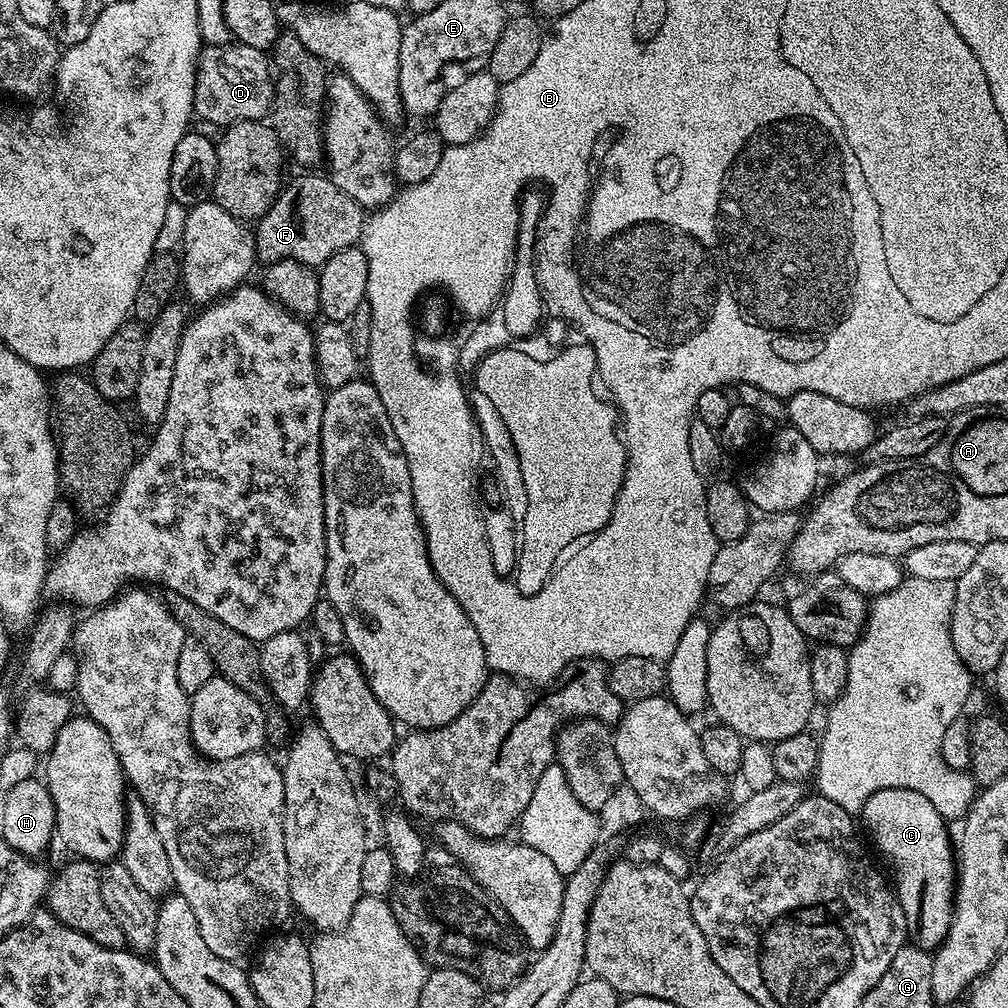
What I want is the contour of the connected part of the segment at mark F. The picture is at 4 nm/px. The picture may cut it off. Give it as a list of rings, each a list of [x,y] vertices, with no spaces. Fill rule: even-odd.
[[[327,175],[300,176],[292,185],[285,187],[270,206],[267,214],[260,217],[254,228],[256,238],[256,259],[261,265],[267,266],[279,260],[297,260],[313,270],[319,269],[321,264],[338,250],[346,250],[359,245],[360,235],[364,229],[366,219],[365,209],[360,207],[346,190],[342,190]]]

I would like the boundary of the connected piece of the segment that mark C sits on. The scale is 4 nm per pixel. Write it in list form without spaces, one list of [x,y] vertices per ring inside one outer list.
[[[887,788],[866,798],[862,819],[872,831],[877,850],[892,867],[894,891],[908,923],[907,935],[911,943],[925,950],[939,948],[952,925],[958,883],[954,840],[948,837],[949,825],[944,816],[938,814],[938,810],[934,810],[934,802],[918,794],[918,790]]]

